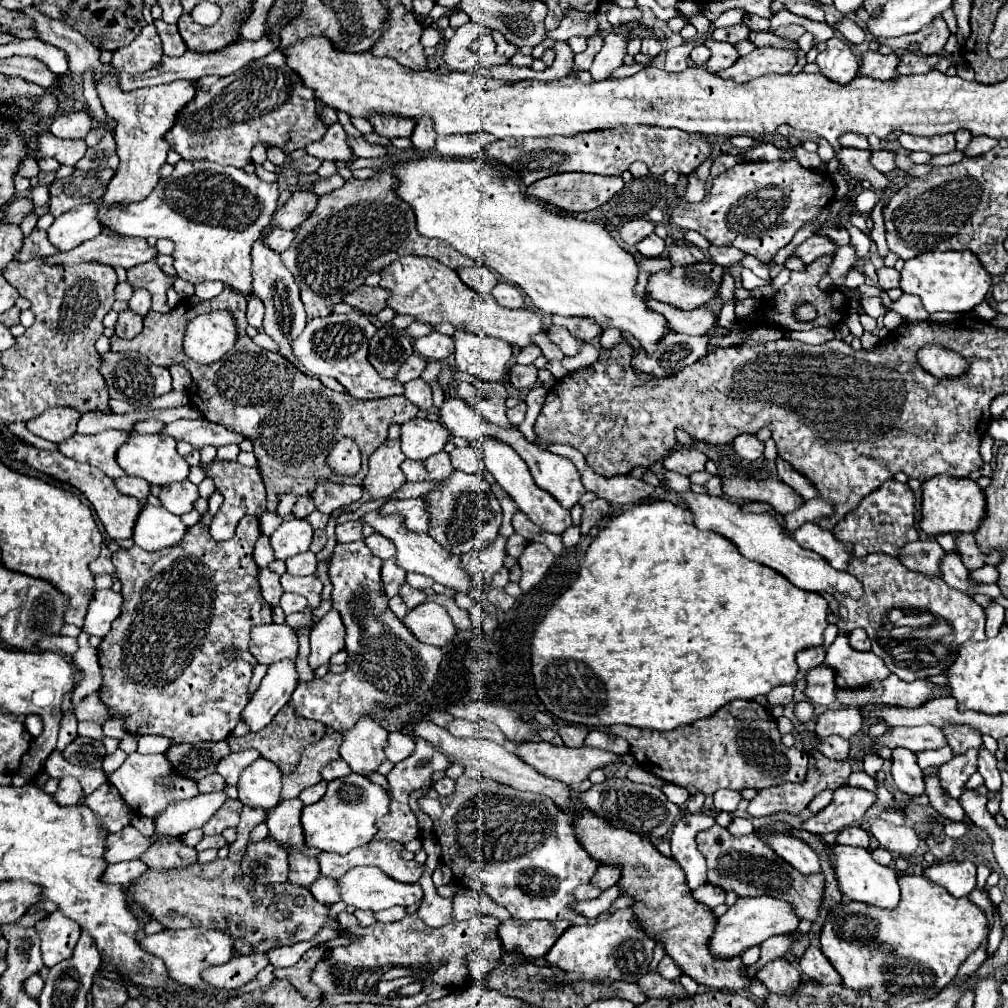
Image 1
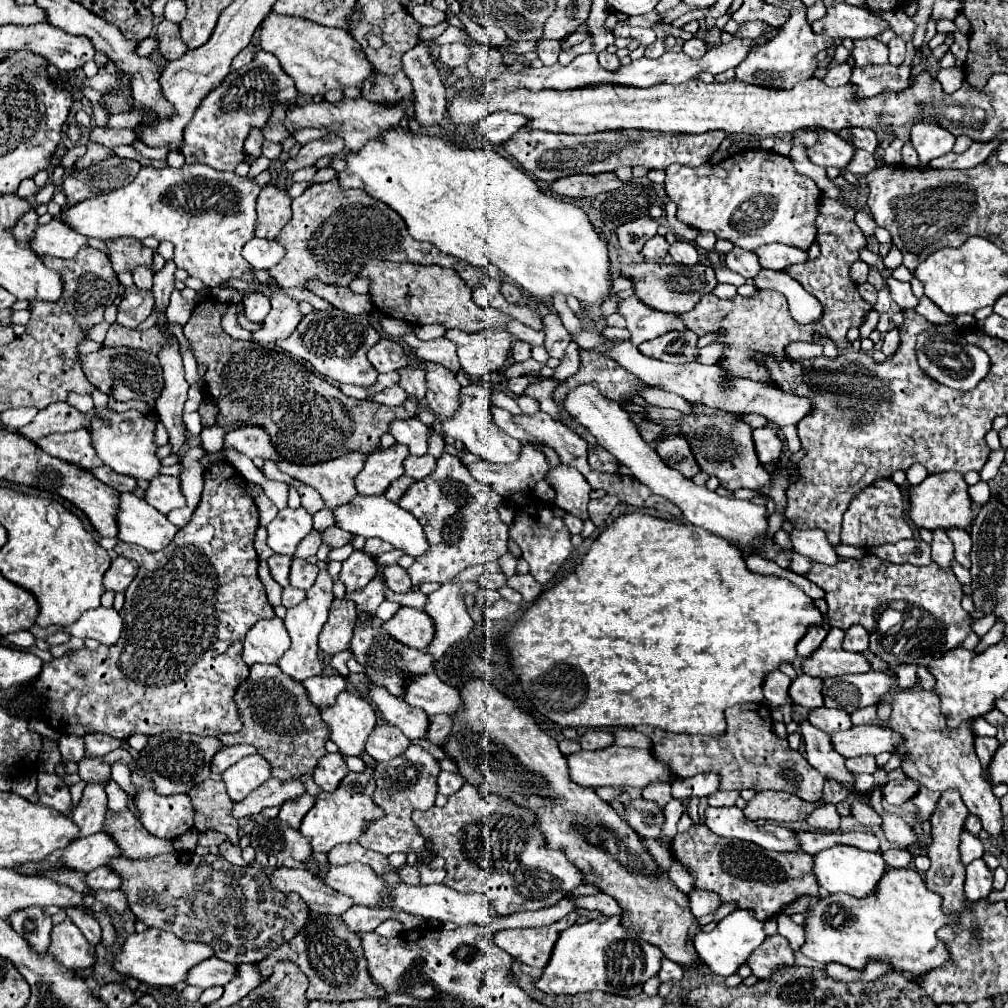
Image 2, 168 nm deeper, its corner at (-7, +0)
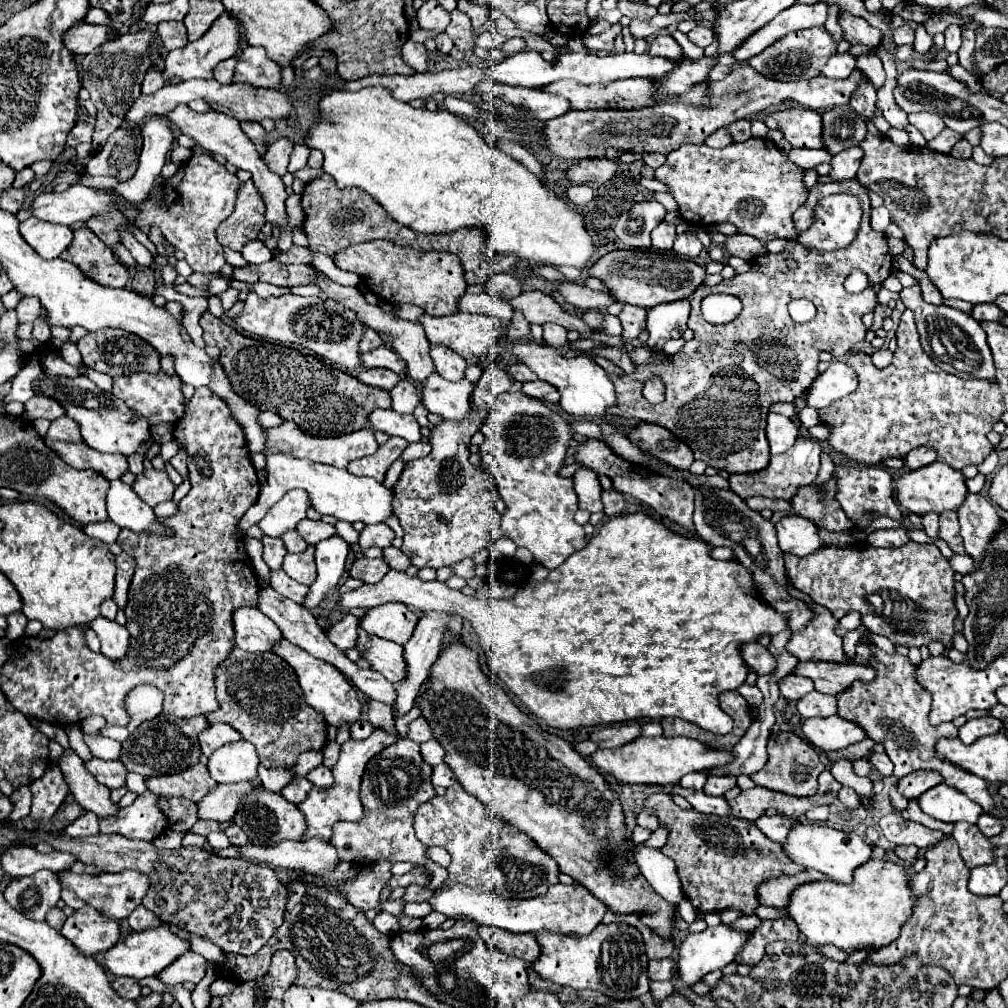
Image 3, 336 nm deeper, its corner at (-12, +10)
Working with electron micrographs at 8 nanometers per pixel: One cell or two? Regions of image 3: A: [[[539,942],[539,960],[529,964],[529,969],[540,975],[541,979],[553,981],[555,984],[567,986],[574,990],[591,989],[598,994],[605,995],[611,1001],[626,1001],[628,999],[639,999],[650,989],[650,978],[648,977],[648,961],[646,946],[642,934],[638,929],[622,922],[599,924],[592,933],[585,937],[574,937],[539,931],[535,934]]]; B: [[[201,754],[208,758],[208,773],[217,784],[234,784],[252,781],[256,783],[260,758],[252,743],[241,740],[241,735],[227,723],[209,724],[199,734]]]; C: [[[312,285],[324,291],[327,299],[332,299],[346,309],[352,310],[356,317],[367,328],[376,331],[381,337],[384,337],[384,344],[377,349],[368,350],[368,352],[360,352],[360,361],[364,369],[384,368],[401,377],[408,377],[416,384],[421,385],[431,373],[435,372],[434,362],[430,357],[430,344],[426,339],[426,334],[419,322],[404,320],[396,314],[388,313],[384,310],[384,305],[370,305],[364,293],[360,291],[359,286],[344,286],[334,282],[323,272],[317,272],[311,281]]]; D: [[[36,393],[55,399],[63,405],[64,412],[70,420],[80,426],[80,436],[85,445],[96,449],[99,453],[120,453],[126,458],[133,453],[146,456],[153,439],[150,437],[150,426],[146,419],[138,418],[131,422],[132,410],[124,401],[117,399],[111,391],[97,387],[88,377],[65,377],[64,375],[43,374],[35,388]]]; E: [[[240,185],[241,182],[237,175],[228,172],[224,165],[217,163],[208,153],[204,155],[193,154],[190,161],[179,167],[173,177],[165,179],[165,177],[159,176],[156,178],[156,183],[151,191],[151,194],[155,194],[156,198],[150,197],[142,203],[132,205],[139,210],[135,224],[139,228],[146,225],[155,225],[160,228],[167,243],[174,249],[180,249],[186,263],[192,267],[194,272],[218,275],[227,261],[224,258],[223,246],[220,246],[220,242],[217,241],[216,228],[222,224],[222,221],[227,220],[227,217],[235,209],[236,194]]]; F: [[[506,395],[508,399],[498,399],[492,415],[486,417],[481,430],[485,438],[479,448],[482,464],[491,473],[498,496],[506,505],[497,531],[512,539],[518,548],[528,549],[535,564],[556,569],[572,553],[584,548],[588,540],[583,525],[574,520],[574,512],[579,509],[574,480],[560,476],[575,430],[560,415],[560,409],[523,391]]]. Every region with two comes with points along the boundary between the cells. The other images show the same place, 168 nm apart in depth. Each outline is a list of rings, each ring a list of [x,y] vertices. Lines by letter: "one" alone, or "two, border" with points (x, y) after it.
A: one
B: two, border (240, 740), (222, 744), (208, 757)
C: two, border (384, 343), (401, 358), (405, 364), (406, 376)
D: one
E: one
F: one

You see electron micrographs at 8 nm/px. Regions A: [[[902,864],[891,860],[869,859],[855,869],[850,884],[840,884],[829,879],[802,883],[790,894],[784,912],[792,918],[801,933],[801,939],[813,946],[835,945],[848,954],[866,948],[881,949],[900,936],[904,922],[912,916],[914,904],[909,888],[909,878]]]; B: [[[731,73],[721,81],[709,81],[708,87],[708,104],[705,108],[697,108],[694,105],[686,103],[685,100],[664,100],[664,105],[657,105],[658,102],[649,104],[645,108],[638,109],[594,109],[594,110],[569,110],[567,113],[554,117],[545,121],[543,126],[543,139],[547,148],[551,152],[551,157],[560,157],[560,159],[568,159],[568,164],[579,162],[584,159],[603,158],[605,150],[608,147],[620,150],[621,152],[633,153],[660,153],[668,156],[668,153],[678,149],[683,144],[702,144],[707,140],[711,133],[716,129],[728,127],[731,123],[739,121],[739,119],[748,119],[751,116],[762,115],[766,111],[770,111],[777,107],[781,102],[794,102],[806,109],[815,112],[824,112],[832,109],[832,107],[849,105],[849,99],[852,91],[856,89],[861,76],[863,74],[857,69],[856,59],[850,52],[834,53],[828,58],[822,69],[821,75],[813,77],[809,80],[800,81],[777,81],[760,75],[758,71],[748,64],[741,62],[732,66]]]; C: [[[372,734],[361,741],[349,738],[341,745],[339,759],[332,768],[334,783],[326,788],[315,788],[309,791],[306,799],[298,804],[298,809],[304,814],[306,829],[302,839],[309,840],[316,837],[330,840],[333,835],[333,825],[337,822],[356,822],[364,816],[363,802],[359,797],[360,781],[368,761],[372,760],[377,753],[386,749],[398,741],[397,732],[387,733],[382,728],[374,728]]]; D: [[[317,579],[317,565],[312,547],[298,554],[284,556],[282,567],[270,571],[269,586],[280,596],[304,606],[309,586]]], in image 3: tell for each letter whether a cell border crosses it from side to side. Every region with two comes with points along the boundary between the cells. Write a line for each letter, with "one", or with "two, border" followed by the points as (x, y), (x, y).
A: one
B: two, border (856, 67), (843, 79), (829, 78), (823, 74), (821, 75)
C: one
D: two, border (281, 567), (293, 580), (308, 586)

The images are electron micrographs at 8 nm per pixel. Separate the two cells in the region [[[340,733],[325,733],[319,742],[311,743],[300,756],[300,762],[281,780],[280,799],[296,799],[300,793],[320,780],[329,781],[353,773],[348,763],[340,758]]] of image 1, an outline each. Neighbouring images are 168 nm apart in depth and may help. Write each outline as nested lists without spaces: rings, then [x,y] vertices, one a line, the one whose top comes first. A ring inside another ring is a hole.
[[[325,733],[319,742],[311,743],[300,756],[300,762],[281,780],[280,799],[296,799],[300,793],[321,780],[321,767],[340,758],[340,733]]]
[[[339,758],[321,767],[321,780],[328,784],[329,781],[338,779],[339,777],[346,777],[349,773],[353,773],[348,763]]]

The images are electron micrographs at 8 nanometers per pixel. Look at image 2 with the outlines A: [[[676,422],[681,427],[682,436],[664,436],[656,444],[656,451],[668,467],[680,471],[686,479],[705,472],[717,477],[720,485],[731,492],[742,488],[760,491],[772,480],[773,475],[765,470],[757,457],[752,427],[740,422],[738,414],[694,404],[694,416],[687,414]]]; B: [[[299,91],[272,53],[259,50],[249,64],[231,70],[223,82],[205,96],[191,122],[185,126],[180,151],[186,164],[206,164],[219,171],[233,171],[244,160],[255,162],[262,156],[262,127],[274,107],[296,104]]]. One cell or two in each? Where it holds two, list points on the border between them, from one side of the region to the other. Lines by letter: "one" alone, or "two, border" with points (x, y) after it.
A: two, border (683, 435), (693, 454), (701, 472)
B: two, border (261, 128), (253, 129), (243, 143), (243, 150), (247, 158)

